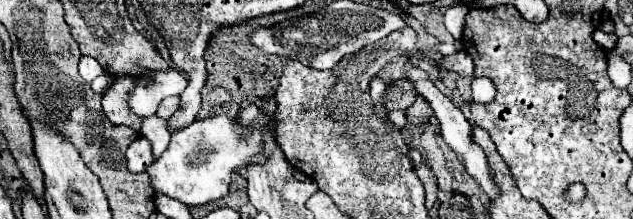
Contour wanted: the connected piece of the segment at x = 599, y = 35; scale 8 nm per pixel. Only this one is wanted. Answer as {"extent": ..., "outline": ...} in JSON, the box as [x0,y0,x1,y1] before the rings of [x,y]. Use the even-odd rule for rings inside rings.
{"extent":[595,29,617,49],"outline":[[[601,29],[599,31],[595,31],[595,41],[603,47],[603,49],[613,49],[613,45],[617,45],[617,35],[615,33],[603,33]]]}

